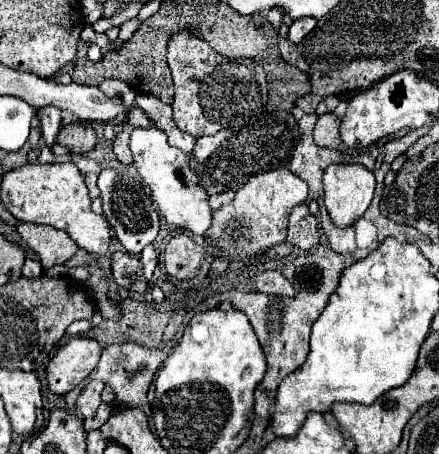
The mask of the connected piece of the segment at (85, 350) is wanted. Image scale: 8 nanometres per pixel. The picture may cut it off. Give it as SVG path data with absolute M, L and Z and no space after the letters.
M71 338L47 364L47 388L53 394L67 394L91 374L101 356L97 340Z

